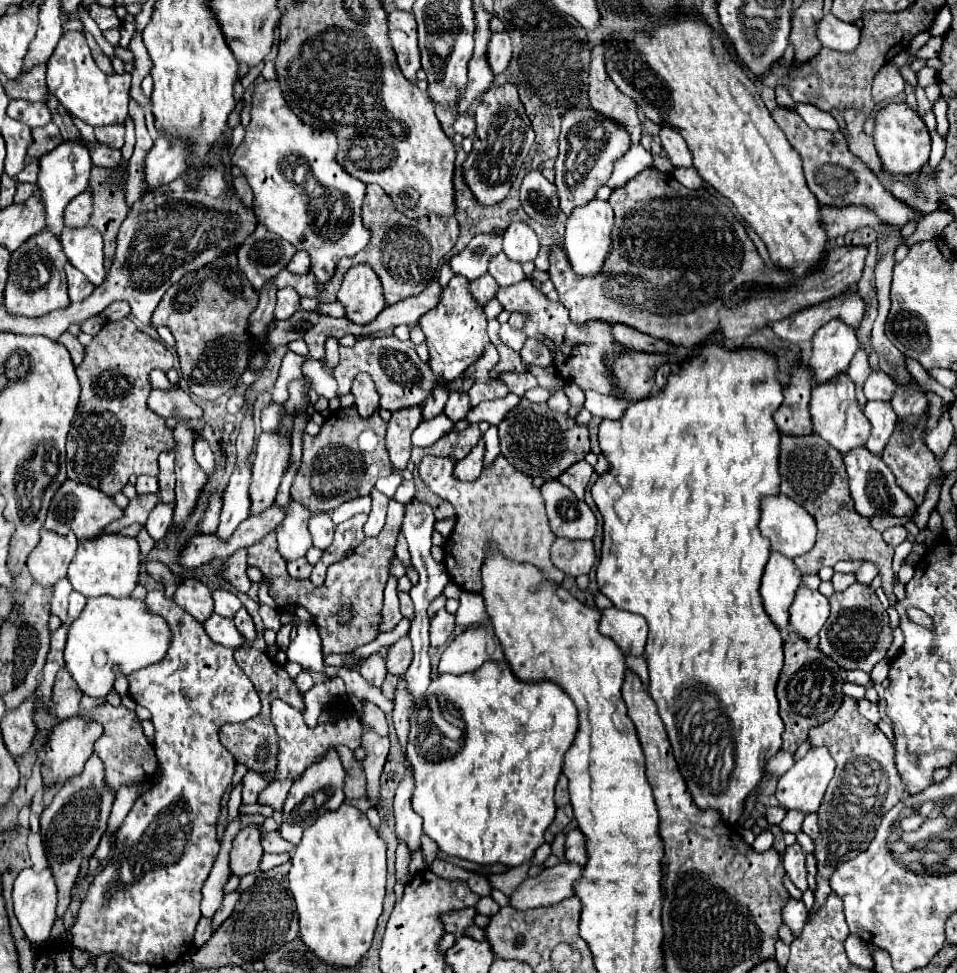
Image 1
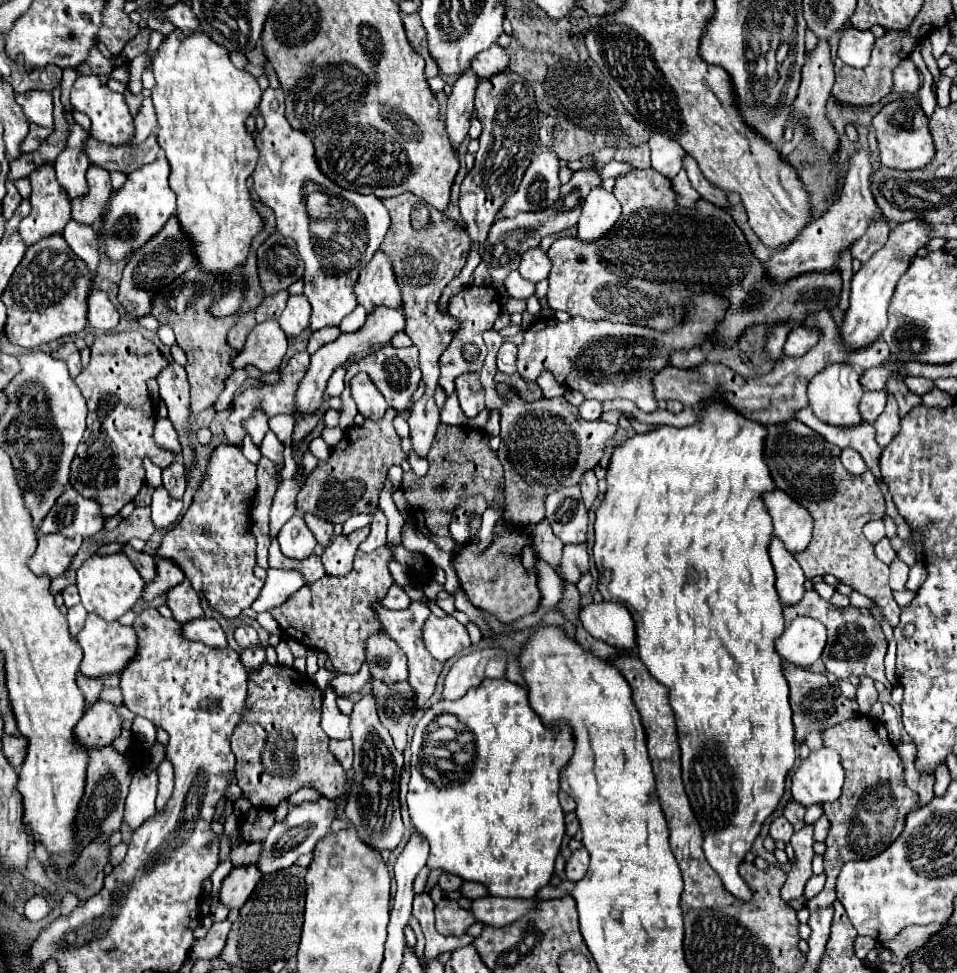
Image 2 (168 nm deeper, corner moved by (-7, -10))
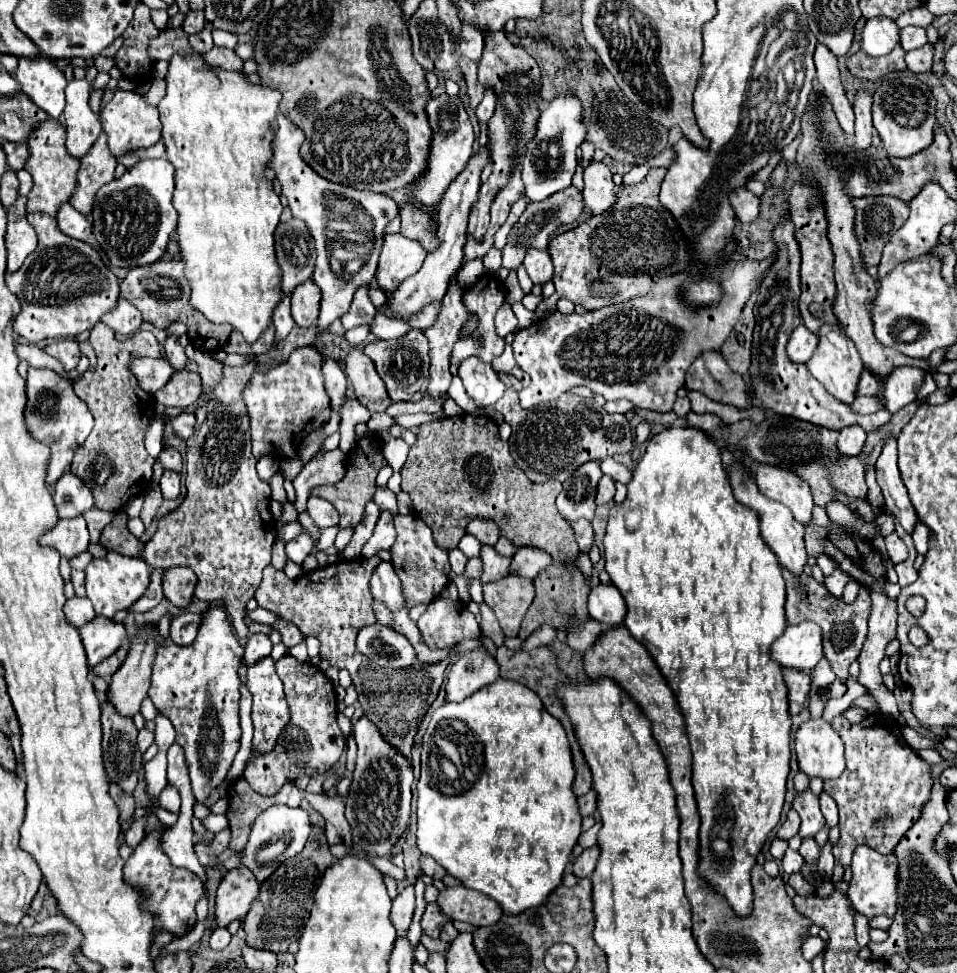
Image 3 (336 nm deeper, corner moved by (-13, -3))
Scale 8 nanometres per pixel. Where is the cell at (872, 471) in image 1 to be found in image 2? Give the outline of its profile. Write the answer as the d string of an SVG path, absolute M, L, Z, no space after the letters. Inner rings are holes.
M843 449L843 451L841 451L841 463L845 465L845 469L847 469L849 473L855 473L855 475L867 469L867 467L865 467L865 461L861 459L861 455L859 455L857 451L853 451L853 449Z

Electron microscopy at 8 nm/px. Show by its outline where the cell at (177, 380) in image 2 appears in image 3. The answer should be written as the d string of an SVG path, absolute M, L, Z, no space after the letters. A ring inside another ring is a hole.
M169 336L169 338L167 338L167 342L165 342L165 358L167 358L167 362L171 362L171 366L173 366L177 372L181 372L181 370L185 368L187 356L185 356L183 346L179 346L177 336Z

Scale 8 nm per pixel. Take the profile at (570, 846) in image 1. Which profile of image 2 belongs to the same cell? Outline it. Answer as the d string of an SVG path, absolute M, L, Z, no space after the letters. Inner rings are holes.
M581 847L581 849L573 851L571 859L567 861L567 865L565 865L565 875L567 875L569 881L579 881L579 879L585 877L587 869L589 869L589 853Z

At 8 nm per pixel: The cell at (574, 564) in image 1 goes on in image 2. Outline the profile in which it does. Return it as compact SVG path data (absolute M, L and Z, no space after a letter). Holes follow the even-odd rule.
M587 543L565 545L563 561L561 561L561 575L565 575L565 579L573 579L573 583L577 583L579 577L587 571L589 571Z

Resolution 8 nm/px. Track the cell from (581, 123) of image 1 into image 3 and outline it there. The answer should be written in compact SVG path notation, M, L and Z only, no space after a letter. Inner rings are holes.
M573 184L565 190L555 192L555 196L549 196L547 200L539 202L539 204L527 204L525 212L519 216L519 220L513 224L509 236L507 236L507 246L503 248L503 266L511 270L511 250L517 250L517 258L521 260L521 256L525 258L529 248L541 248L545 250L549 244L549 236L563 224L571 224L575 222L583 212L583 194L579 188L575 188Z

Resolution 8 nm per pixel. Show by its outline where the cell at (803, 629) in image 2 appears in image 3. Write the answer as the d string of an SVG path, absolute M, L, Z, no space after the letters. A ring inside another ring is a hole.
M805 620L801 624L789 624L785 632L773 642L771 658L783 668L797 668L811 672L823 658L823 632L821 628Z

